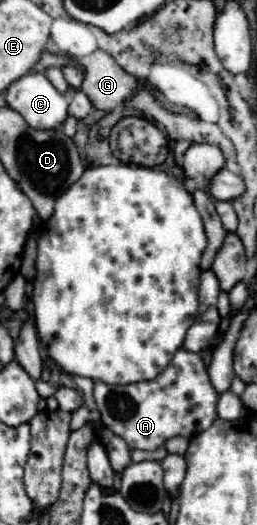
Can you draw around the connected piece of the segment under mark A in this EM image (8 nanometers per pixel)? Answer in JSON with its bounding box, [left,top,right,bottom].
[94,348,218,450]

